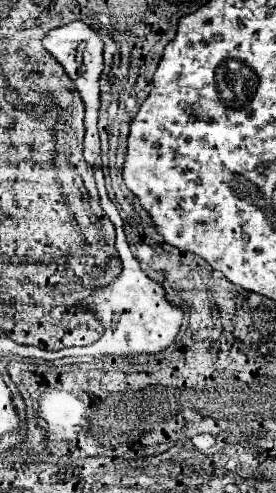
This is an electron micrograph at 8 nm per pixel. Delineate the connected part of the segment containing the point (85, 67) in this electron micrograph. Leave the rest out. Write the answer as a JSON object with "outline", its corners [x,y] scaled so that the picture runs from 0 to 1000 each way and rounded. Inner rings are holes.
{"outline":[[[272,41],[272,45],[250,45],[221,57],[192,57],[163,77],[156,77],[156,93],[163,101],[199,114],[199,122],[236,138],[243,154],[264,162],[272,178],[286,183],[293,199],[301,199],[301,211],[308,211],[308,312],[330,312],[330,316],[351,316],[351,329],[359,329],[359,219],[366,219],[366,183],[359,183],[359,158],[366,158],[366,146],[373,146],[373,85],[366,85],[366,73],[330,61],[315,49]]]}

